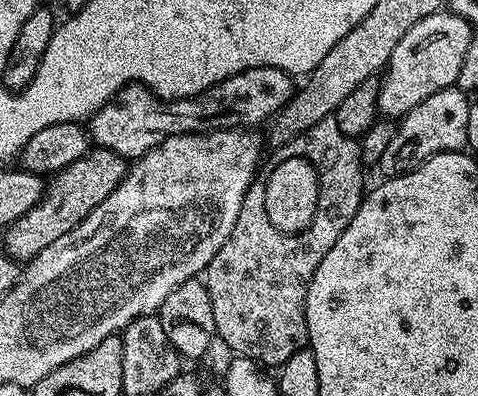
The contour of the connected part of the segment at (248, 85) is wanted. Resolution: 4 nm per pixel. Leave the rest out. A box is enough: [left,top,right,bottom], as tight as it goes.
[86,67,293,159]

